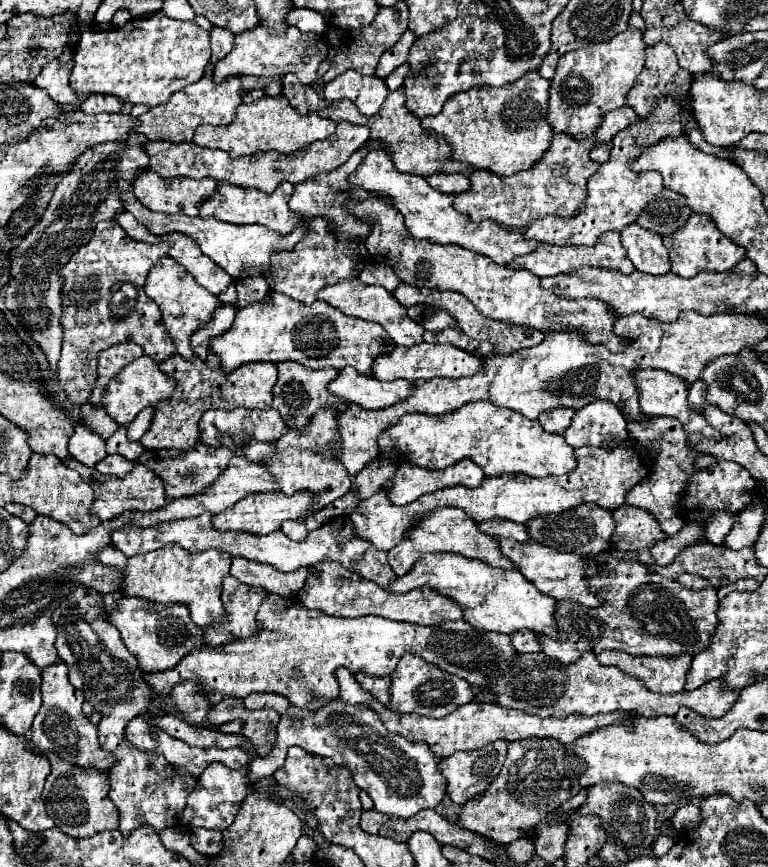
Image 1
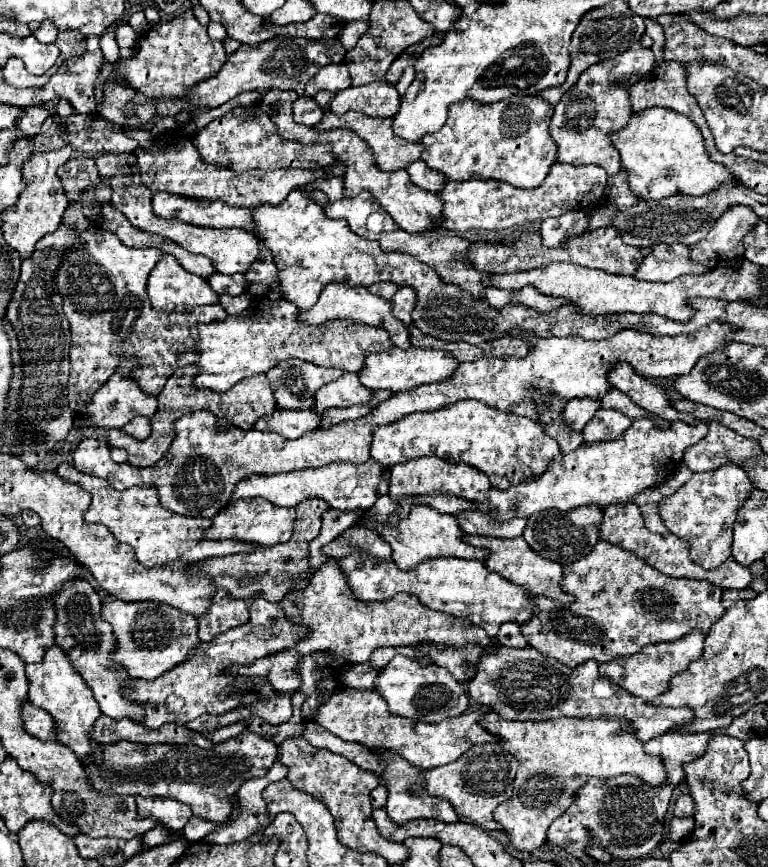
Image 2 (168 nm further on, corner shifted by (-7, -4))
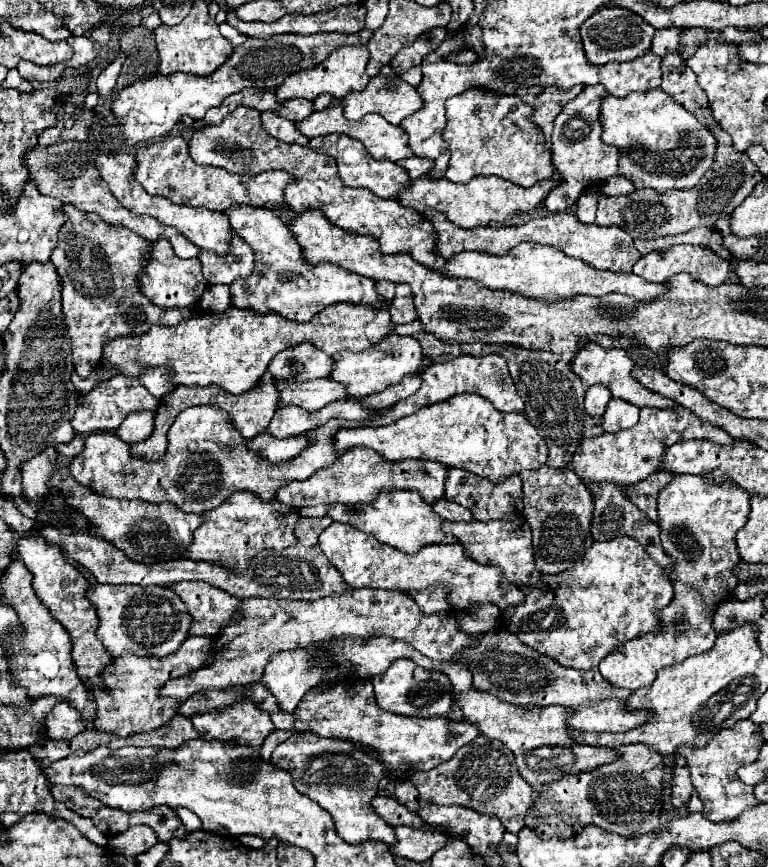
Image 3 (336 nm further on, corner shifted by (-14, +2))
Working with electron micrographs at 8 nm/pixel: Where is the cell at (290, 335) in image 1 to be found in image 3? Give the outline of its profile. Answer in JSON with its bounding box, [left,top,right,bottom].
[71,305,393,393]

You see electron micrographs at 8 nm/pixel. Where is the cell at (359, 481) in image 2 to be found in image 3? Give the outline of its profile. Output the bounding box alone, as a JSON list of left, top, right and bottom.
[277,447,445,509]

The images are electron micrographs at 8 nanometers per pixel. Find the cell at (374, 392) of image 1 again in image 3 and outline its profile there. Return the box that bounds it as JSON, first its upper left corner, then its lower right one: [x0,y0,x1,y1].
[275,379,349,411]

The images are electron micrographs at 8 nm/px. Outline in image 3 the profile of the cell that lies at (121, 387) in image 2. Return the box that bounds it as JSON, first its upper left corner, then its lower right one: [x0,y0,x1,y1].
[71,375,159,435]

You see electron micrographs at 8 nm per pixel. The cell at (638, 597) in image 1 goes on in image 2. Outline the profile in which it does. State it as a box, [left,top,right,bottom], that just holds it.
[520,541,724,669]

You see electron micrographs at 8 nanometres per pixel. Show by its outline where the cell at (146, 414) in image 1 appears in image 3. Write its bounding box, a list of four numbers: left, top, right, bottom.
[117,411,155,443]

